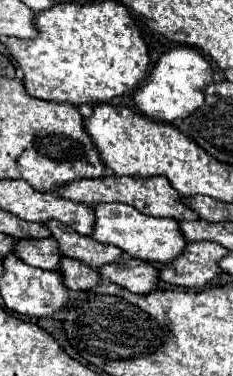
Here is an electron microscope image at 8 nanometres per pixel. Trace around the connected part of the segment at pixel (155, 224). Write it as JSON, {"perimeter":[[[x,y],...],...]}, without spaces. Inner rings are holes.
{"perimeter":[[[96,204],[94,210],[96,210],[96,226],[92,238],[96,238],[102,244],[114,244],[132,258],[156,264],[170,264],[180,254],[184,254],[188,246],[188,240],[184,238],[180,224],[174,218],[146,216],[128,204]]]}

